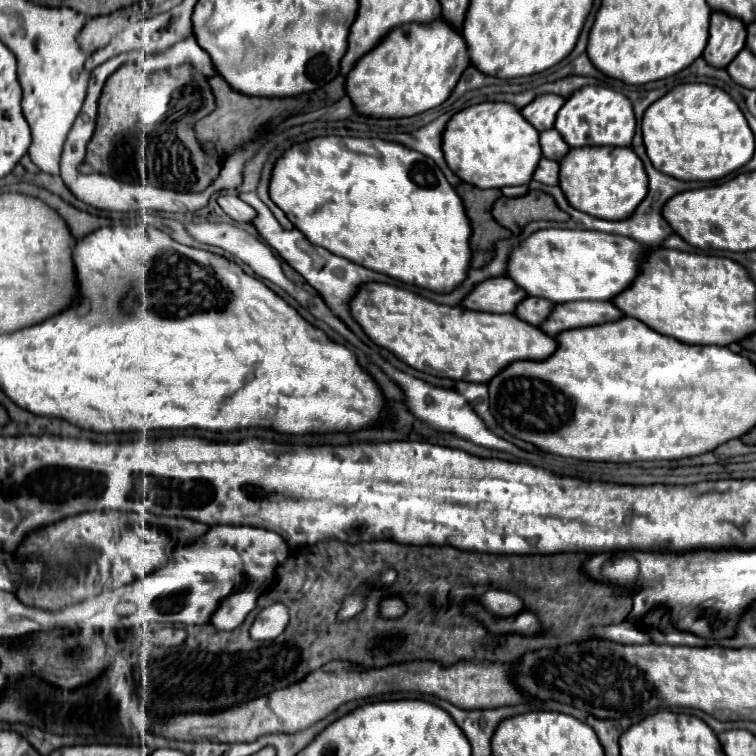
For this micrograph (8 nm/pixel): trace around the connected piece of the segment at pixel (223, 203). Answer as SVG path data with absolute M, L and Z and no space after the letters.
M220 194L218 204L236 222L252 222L252 218L256 216L256 210L234 194Z

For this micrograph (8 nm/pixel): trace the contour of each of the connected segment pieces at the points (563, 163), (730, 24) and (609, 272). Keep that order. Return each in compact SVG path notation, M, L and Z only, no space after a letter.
M582 146L570 148L560 160L560 188L576 210L592 214L594 218L624 220L644 200L648 178L642 160L628 146Z
M712 12L710 38L704 48L704 60L714 68L726 68L732 58L746 44L746 26L742 20L726 16L724 12Z
M548 228L530 234L518 246L514 246L508 254L506 262L506 276L516 282L528 296L546 298L554 304L558 302L572 302L579 300L609 301L612 296L620 294L638 274L638 262L648 248L628 240L624 236L614 236L606 232L592 232L592 230L568 230L568 228Z

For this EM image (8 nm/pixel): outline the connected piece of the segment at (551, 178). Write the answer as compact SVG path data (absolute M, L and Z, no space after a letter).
M540 158L538 168L534 172L534 180L540 184L558 184L558 162L556 160L548 160L548 158Z

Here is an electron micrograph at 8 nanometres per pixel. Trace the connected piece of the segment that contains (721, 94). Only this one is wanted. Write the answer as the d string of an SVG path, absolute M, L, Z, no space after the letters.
M678 84L656 100L642 118L642 138L652 166L680 180L720 180L754 154L754 134L724 90L710 84Z

